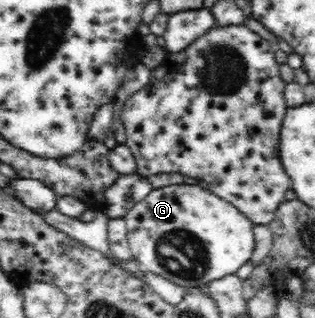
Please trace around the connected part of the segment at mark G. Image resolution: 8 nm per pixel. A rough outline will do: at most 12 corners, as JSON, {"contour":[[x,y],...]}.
{"contour":[[198,184],[124,220],[139,265],[179,286],[237,273],[254,223]]}

